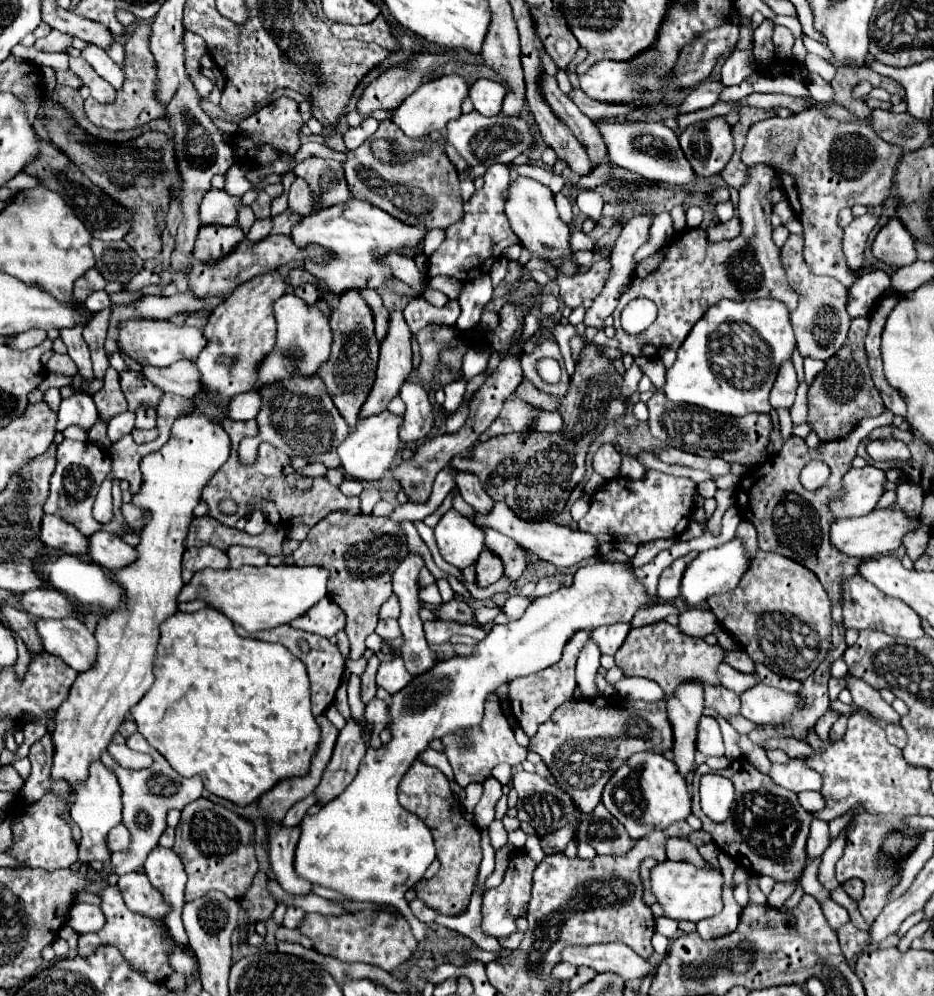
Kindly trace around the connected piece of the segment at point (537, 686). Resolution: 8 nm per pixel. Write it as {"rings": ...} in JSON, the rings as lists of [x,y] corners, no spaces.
{"rings":[[[581,631],[573,637],[573,641],[567,643],[565,651],[563,651],[563,657],[559,663],[551,665],[549,669],[543,669],[541,673],[535,673],[535,675],[529,675],[529,677],[521,677],[521,679],[515,679],[511,685],[509,685],[509,703],[511,703],[511,709],[513,709],[513,715],[519,723],[519,727],[525,731],[527,737],[533,737],[539,729],[541,723],[545,723],[551,713],[563,705],[565,701],[573,699],[573,693],[575,693],[575,663],[577,663],[577,657],[583,649],[587,641],[587,633]]]}

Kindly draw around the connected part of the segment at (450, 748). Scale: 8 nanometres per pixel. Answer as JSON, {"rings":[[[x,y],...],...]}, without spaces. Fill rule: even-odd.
{"rings":[[[497,695],[487,697],[485,721],[481,721],[479,727],[461,729],[457,733],[445,735],[441,741],[445,745],[445,755],[447,755],[453,771],[455,771],[455,781],[461,787],[469,785],[471,781],[479,781],[479,783],[485,781],[491,775],[493,767],[497,767],[499,763],[507,763],[507,765],[515,767],[515,765],[523,763],[525,755],[527,755],[527,751],[521,745],[517,745],[515,735],[513,735],[513,731],[511,731],[511,727],[507,723],[507,717],[501,711]]]}

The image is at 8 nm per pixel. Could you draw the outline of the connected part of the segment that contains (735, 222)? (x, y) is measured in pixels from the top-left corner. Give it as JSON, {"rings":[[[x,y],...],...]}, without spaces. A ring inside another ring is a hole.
{"rings":[[[733,217],[727,223],[717,223],[717,225],[707,227],[707,237],[709,241],[723,241],[723,239],[737,237],[739,231],[741,231],[741,221],[739,217]]]}

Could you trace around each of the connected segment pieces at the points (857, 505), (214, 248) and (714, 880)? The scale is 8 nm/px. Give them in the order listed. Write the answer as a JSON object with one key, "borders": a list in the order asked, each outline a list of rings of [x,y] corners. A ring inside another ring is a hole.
{"borders":[[[[871,465],[863,469],[849,469],[843,477],[841,499],[831,501],[831,513],[835,517],[863,517],[871,513],[883,495],[885,473]]],[[[209,225],[199,229],[197,247],[193,251],[193,257],[197,261],[221,261],[233,249],[245,239],[245,233],[237,227],[221,227],[221,225]]],[[[663,861],[651,869],[651,893],[663,909],[663,915],[675,921],[701,921],[717,915],[723,909],[719,869],[697,869],[683,861]]]]}

